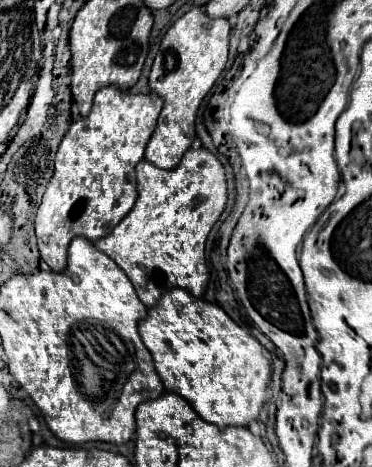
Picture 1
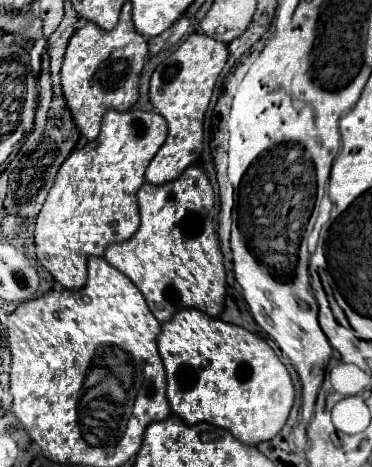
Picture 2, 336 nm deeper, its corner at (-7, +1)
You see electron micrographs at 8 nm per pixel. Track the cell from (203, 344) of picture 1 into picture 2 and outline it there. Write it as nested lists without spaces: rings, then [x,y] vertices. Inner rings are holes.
[[[182,308],[168,322],[162,324],[162,332],[158,334],[158,352],[166,368],[166,396],[170,408],[172,412],[180,414],[184,422],[216,424],[230,430],[232,436],[246,444],[270,440],[286,424],[286,418],[294,404],[294,386],[284,364],[258,334],[252,334],[246,328],[224,322],[220,318],[212,318],[198,308]]]

